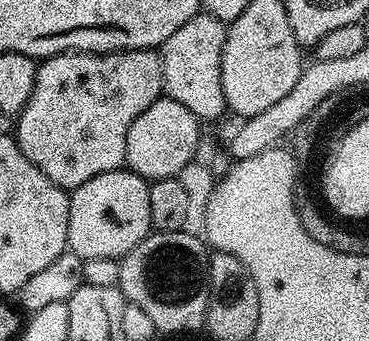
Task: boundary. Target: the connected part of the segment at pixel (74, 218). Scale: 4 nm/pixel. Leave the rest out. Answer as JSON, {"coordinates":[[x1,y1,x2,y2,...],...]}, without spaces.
{"coordinates":[[130,170,97,174,81,186,70,189,67,247,84,260,122,258,152,231,149,218,149,184]]}

